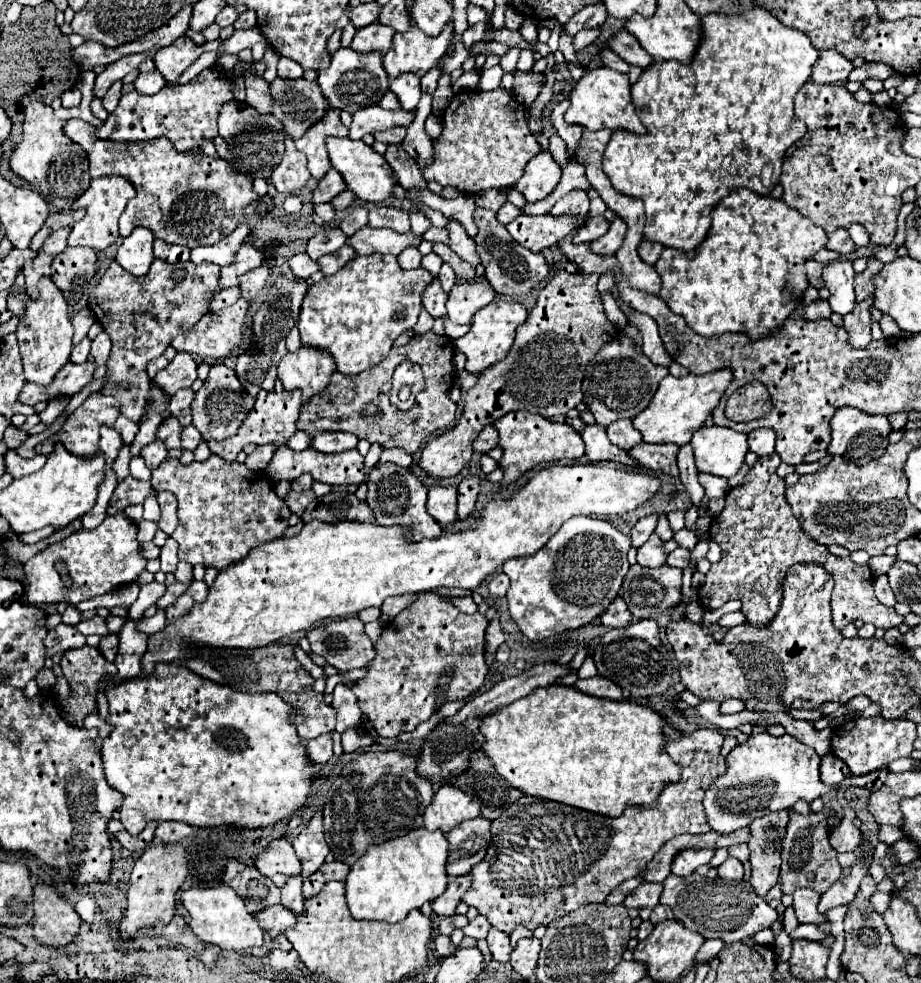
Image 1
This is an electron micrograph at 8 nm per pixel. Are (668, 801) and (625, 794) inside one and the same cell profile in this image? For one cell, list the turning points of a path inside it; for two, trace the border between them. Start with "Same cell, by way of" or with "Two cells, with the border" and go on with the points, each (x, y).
Two cells, with the border (572, 807), (616, 818), (620, 817), (628, 807), (651, 805), (662, 794), (666, 785), (680, 782), (681, 779), (682, 767), (668, 755), (665, 746)

